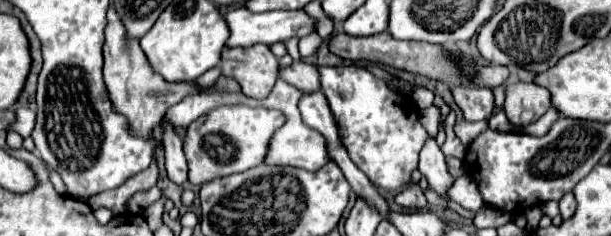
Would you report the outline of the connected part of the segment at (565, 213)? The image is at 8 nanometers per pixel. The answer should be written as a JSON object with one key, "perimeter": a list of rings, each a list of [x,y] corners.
{"perimeter":[[[567,192],[567,194],[559,200],[559,208],[561,208],[561,216],[563,216],[563,218],[573,216],[573,212],[575,212],[575,198],[573,198],[573,192]]]}

